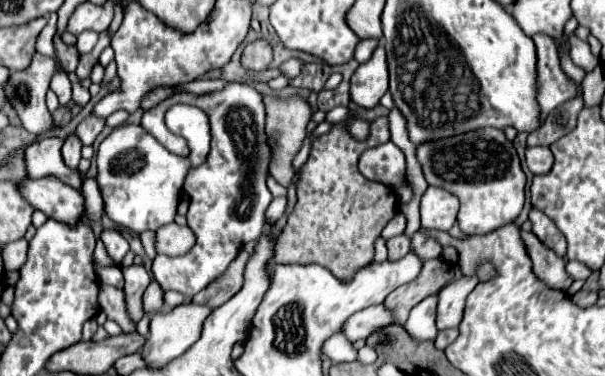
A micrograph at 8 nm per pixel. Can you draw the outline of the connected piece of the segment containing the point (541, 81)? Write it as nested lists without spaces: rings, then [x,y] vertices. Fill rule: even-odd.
[[[533,35],[537,47],[537,103],[539,103],[539,121],[545,123],[545,117],[567,99],[575,97],[581,89],[565,77],[555,41],[545,35]]]

